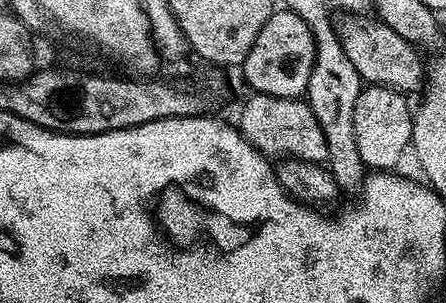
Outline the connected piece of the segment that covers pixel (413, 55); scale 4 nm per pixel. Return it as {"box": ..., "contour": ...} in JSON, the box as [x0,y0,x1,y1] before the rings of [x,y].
{"box":[336,16,428,92],"contour":[[[342,16],[336,22],[338,39],[344,48],[344,56],[352,60],[352,68],[360,72],[363,83],[371,86],[387,86],[393,90],[411,92],[422,86],[428,70],[422,66],[419,47],[413,46],[404,36],[392,32],[388,24],[384,24],[377,17],[371,16]]]}

